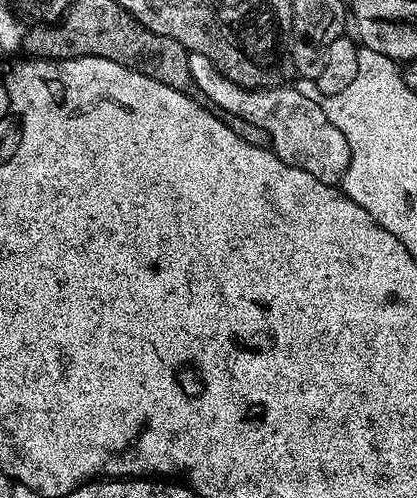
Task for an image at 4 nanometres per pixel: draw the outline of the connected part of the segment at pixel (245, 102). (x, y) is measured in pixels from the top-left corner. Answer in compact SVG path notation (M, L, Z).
M189 53L189 71L193 74L193 81L197 83L200 94L204 98L207 96L206 100L216 110L224 109L233 115L241 115L241 119L249 119L249 123L261 127L261 131L267 133L270 148L286 165L292 165L301 171L309 171L309 175L321 179L321 183L326 185L338 186L342 182L351 162L351 148L349 143L345 143L345 135L341 135L341 131L337 131L337 127L333 127L333 123L329 123L322 104L318 100L315 102L313 98L306 97L301 90L291 89L292 87L244 91L237 83L233 83L233 79L225 76L215 62L205 59L205 55L200 53Z

